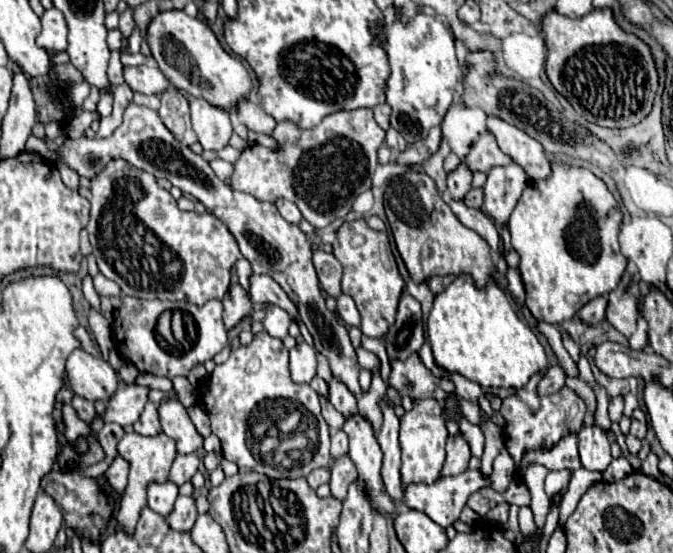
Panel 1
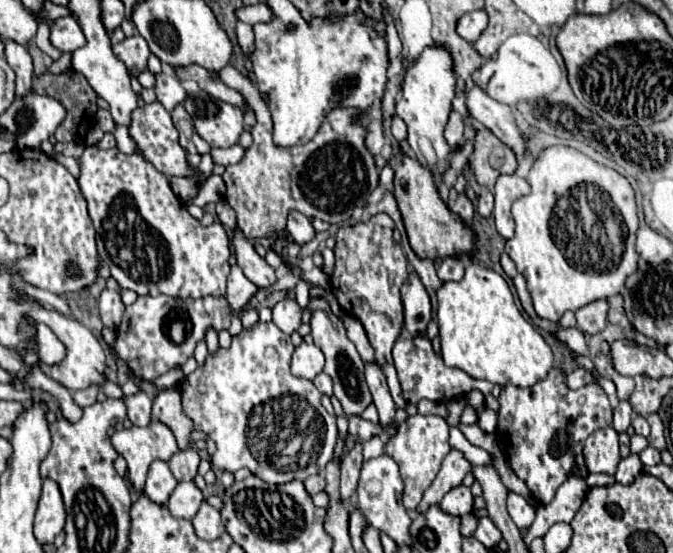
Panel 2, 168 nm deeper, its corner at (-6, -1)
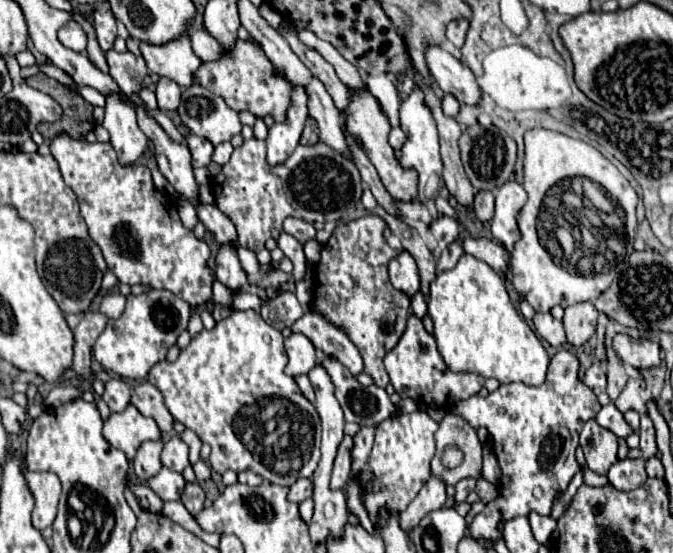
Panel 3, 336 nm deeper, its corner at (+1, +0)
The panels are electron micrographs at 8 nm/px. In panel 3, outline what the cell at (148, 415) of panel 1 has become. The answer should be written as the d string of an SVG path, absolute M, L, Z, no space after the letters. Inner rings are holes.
M110 378L104 384L104 394L102 394L104 402L110 406L110 410L120 412L130 404L130 388L124 384L124 380L120 378Z

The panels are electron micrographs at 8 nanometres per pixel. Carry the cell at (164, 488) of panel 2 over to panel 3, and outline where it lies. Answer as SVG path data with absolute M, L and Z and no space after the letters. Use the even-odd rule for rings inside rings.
M146 440L140 444L136 458L134 458L134 472L138 478L148 480L152 478L160 468L160 452L162 452L162 440Z

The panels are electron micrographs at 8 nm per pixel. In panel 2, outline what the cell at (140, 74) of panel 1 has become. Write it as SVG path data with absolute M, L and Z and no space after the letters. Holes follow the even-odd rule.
M169 73L155 75L155 95L157 95L157 101L167 111L173 111L175 105L183 103L187 97L185 89L179 85L179 79L175 75L169 75Z

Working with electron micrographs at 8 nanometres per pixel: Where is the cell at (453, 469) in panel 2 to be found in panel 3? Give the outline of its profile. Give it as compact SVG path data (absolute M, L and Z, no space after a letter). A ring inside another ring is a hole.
M432 476L428 484L418 492L418 496L408 504L408 508L400 514L400 528L404 528L404 532L410 532L428 512L442 508L444 502L446 502L446 486Z

